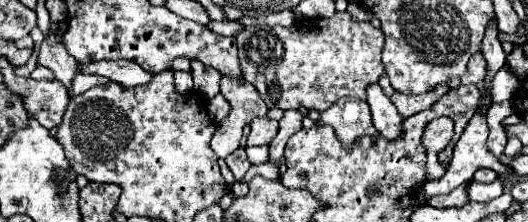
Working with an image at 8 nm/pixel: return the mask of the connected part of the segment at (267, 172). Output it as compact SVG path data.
M281 159L275 164L267 162L260 165L252 165L244 176L244 179L241 179L240 181L249 183L256 175L261 175L265 179L277 180L280 177L280 163Z

